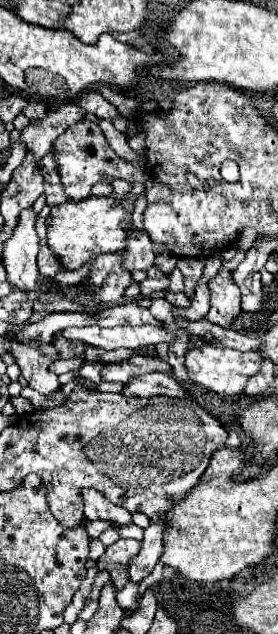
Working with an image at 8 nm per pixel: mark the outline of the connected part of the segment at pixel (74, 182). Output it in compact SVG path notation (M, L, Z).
M83 120L71 126L65 134L61 134L53 146L53 152L57 156L57 170L59 170L61 182L65 184L65 192L73 202L91 196L91 186L97 182L111 182L115 178L125 178L129 182L147 182L149 178L147 170L135 168L127 160L119 158L109 146L109 142L105 140L99 124L89 120Z

